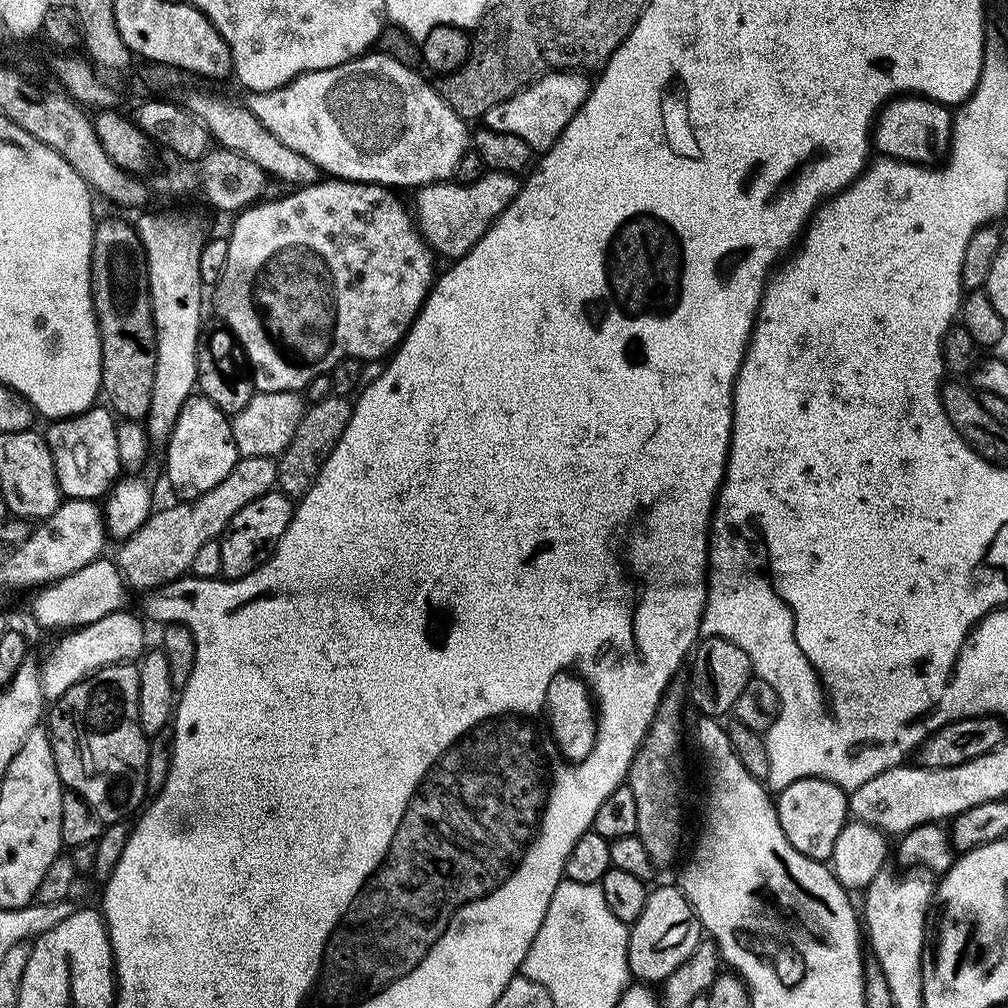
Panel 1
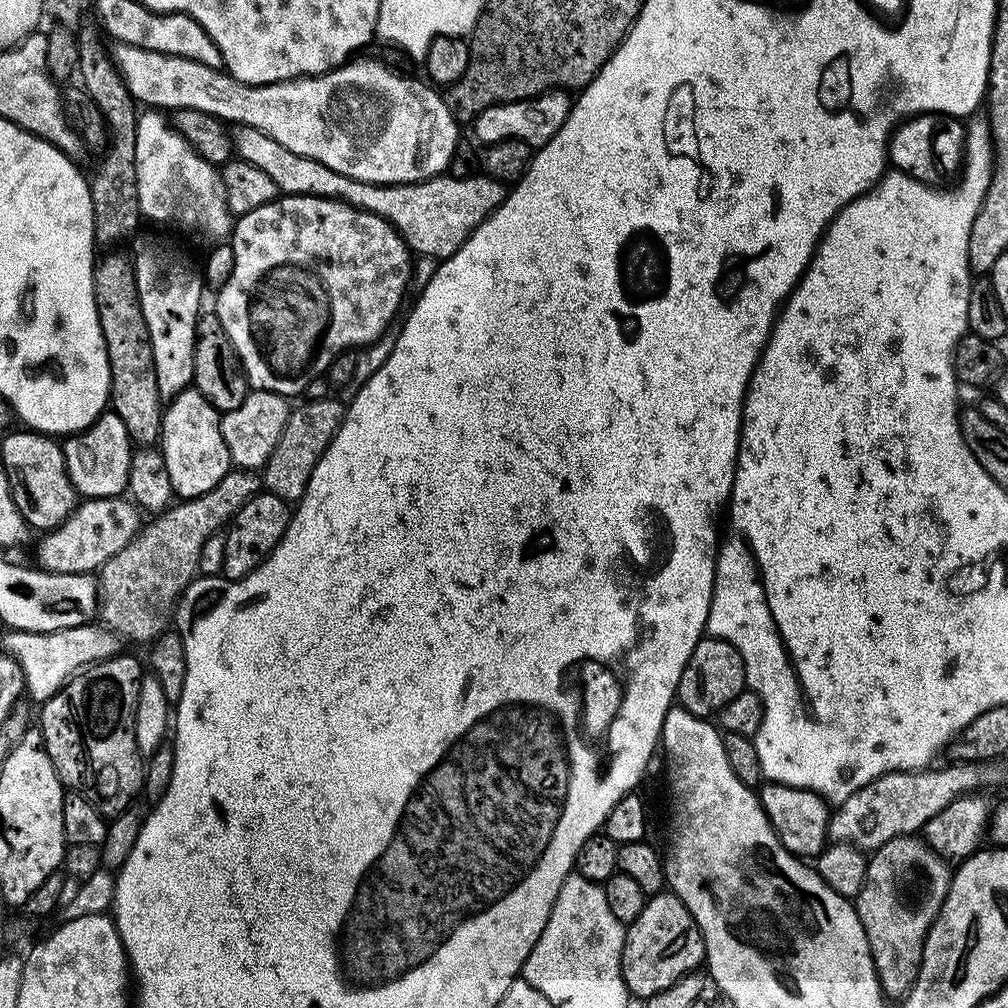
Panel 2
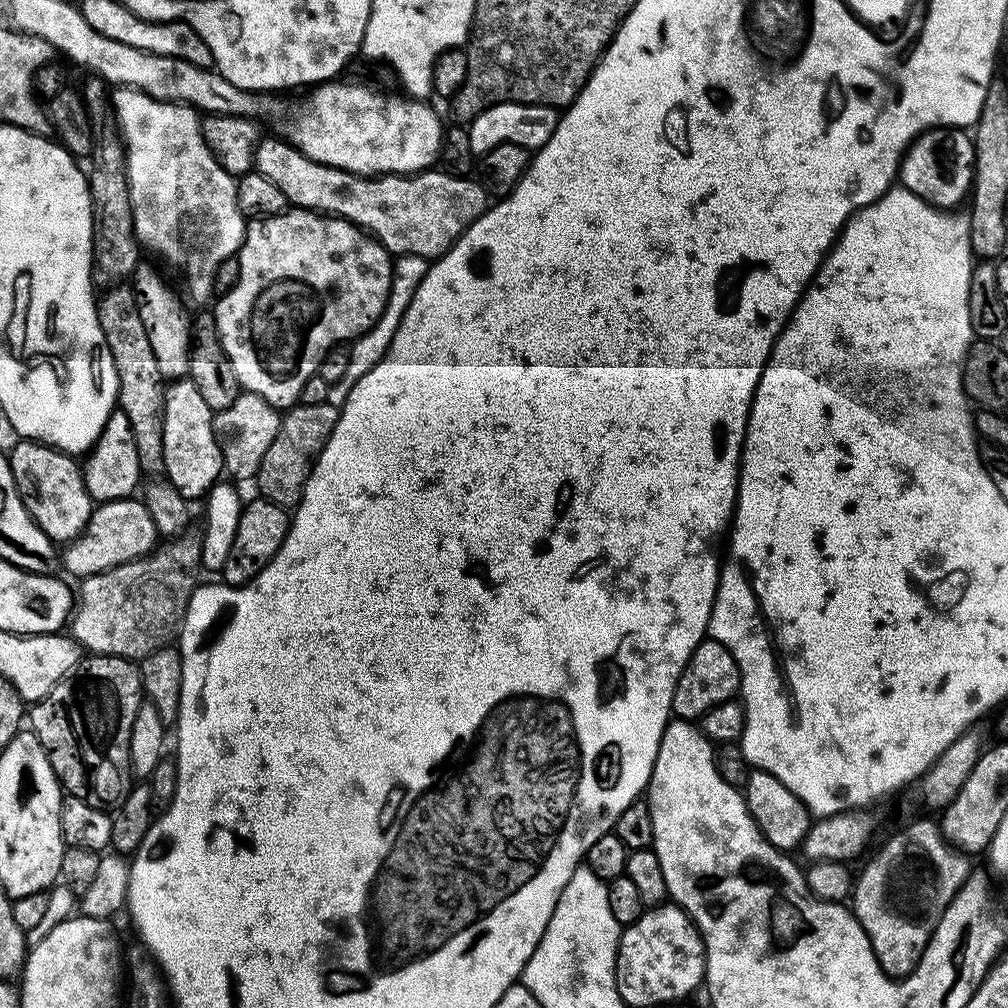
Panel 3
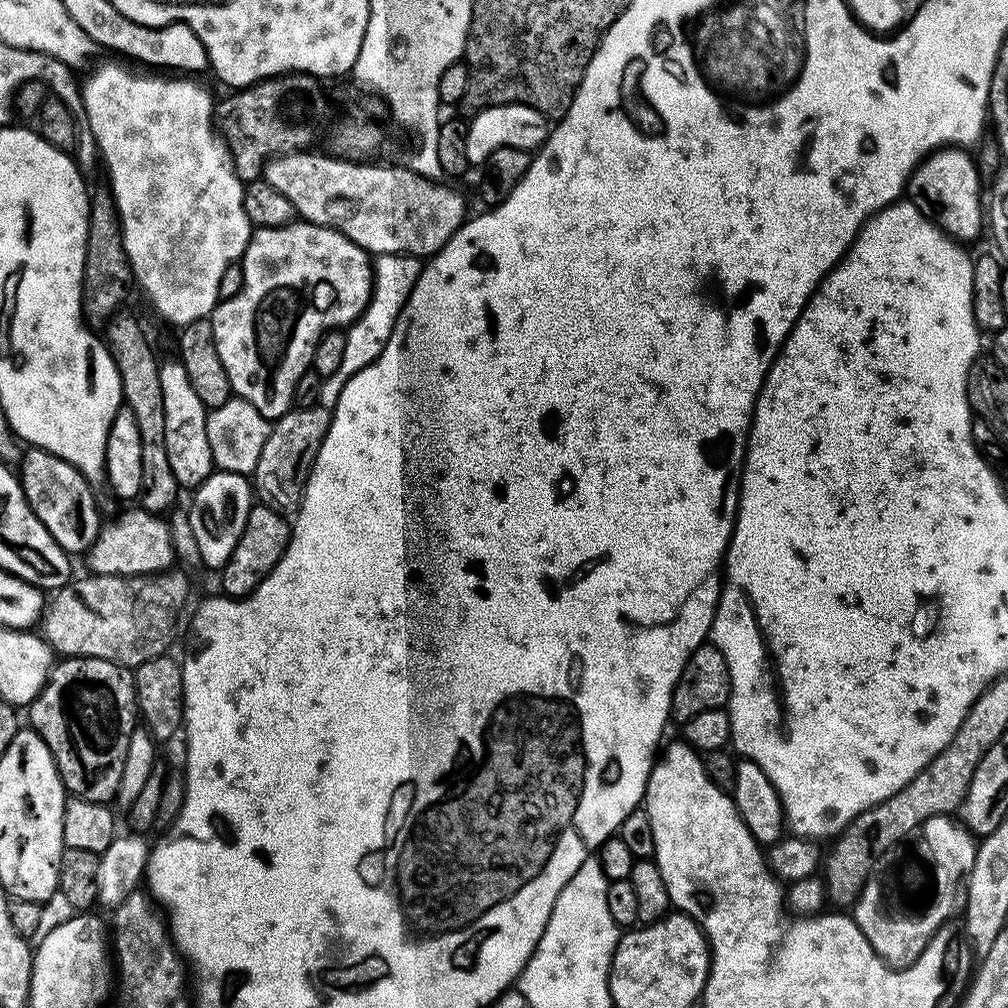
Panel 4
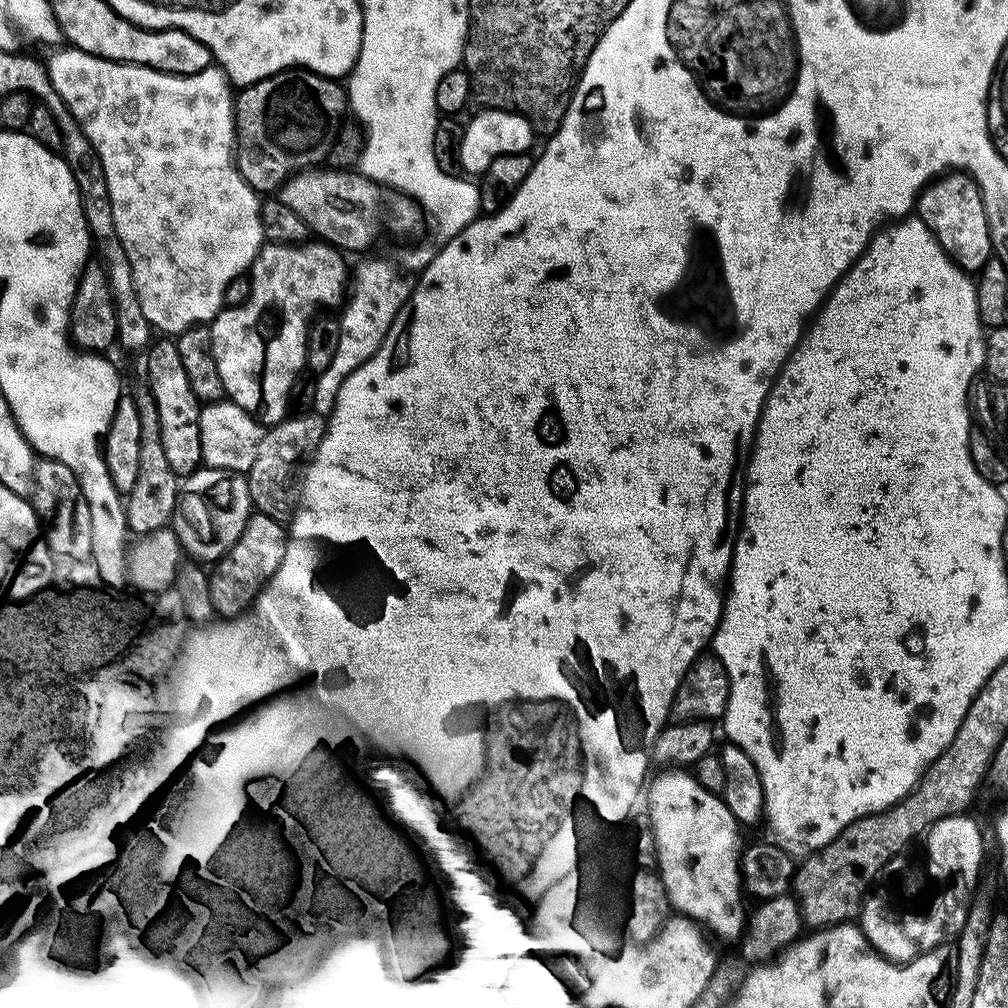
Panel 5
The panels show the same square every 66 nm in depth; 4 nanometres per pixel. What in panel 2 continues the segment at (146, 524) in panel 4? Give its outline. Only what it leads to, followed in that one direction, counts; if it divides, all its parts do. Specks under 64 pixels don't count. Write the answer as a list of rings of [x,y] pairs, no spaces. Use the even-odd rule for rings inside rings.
[[[89,497],[77,505],[77,509],[71,519],[64,520],[60,526],[49,529],[43,535],[45,537],[38,546],[39,561],[37,563],[43,571],[48,572],[64,574],[95,573],[136,536],[142,526],[142,519],[140,520],[139,515],[141,516],[139,507],[127,497]]]

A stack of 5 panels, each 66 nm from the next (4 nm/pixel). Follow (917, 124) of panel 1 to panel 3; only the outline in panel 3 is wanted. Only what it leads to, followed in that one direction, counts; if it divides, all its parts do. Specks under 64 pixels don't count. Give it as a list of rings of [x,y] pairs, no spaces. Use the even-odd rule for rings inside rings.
[[[929,128],[913,140],[900,159],[899,183],[906,190],[936,208],[959,209],[959,204],[969,199],[973,191],[975,142],[963,128]]]

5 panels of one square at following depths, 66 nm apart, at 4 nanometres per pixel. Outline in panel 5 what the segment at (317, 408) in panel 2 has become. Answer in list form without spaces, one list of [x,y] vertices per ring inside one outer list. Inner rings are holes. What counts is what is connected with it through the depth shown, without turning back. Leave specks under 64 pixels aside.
[[[310,411],[289,415],[265,431],[258,446],[258,454],[254,454],[254,466],[246,473],[255,511],[274,518],[279,524],[289,523],[290,517],[300,506],[300,497],[304,491],[304,475],[308,473],[312,459],[316,457],[325,427],[325,417],[317,416],[315,412]]]

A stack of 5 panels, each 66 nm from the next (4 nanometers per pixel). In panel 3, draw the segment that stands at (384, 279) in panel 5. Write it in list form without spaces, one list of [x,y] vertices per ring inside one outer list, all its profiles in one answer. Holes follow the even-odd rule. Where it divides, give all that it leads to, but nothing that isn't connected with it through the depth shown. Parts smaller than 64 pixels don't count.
[[[400,254],[395,257],[392,266],[390,294],[386,298],[386,306],[382,310],[378,322],[374,322],[374,326],[370,326],[370,330],[366,330],[351,341],[348,348],[350,362],[346,362],[346,371],[342,374],[342,378],[338,378],[338,382],[328,389],[328,403],[333,404],[335,408],[343,408],[346,398],[350,394],[352,387],[358,382],[358,378],[370,374],[370,370],[374,370],[374,366],[378,366],[378,362],[382,362],[382,358],[390,350],[390,346],[394,342],[394,334],[398,334],[398,326],[402,326],[402,318],[406,314],[406,310],[422,282],[422,278],[426,278],[429,263],[425,256],[405,256]]]

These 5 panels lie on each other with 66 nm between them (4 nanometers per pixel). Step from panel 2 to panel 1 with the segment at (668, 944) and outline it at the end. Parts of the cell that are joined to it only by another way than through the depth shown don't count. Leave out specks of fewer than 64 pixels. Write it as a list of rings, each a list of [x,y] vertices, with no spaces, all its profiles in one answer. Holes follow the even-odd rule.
[[[664,884],[661,888],[653,887],[646,898],[642,914],[628,929],[628,971],[637,981],[649,986],[659,985],[694,950],[702,939],[700,919],[685,898],[679,887]]]

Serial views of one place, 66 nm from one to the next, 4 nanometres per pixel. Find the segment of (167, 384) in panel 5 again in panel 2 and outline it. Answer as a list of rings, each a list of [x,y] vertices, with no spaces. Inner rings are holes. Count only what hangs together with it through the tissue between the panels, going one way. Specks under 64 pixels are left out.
[[[194,386],[182,390],[163,409],[160,417],[158,448],[165,457],[172,458],[168,460],[168,472],[172,477],[179,477],[179,472],[184,468],[183,462],[174,460],[172,456],[216,456],[213,460],[202,461],[201,464],[196,460],[189,462],[188,468],[192,473],[181,488],[179,485],[178,492],[179,495],[181,492],[181,497],[191,498],[204,495],[206,486],[219,484],[222,477],[228,475],[230,471],[229,461],[225,459],[228,451],[226,442],[222,438],[220,417],[221,413],[217,412],[214,406],[210,406],[210,402],[206,402],[206,398],[202,398],[202,394]]]

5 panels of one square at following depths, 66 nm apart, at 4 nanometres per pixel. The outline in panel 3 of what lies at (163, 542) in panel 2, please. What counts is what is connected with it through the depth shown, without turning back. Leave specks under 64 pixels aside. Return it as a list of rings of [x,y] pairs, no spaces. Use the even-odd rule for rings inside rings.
[[[187,536],[161,543],[148,555],[139,556],[79,581],[80,592],[78,588],[74,611],[70,617],[70,635],[81,649],[97,656],[121,656],[139,662],[154,650],[171,645],[177,639],[188,600],[198,587],[200,572],[202,573],[197,537]]]

